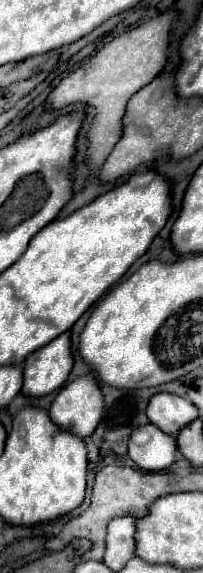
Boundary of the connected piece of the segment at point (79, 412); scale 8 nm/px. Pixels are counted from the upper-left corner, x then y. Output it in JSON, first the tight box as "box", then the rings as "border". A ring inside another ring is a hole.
{"box":[50,374,104,438],"border":[[[92,374],[66,384],[50,406],[50,418],[78,438],[88,438],[104,410],[104,396]]]}

